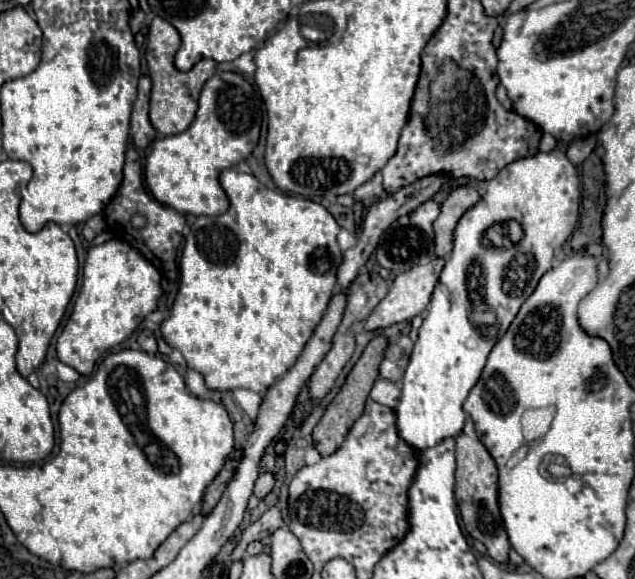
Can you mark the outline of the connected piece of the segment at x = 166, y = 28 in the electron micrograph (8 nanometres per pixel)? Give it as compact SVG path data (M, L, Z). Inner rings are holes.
M156 16L152 20L152 24L150 24L148 48L146 48L146 62L148 62L148 70L150 70L150 78L152 78L150 122L164 136L180 134L194 122L202 86L216 72L216 62L214 60L200 60L190 72L180 72L174 66L174 56L176 56L178 48L180 48L180 34L178 34L178 30L170 22L166 22L166 20Z

